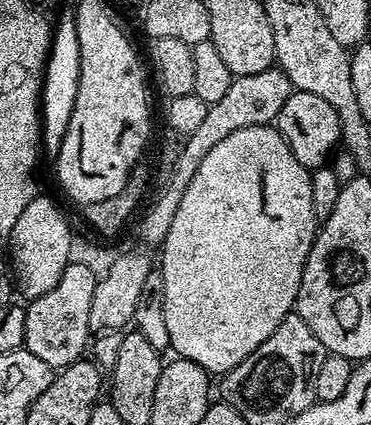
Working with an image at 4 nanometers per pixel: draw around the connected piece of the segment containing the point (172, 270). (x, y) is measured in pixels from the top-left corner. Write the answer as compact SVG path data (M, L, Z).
M268 124L247 126L243 130L235 130L235 134L227 134L227 138L223 138L223 142L213 147L207 154L207 158L203 158L203 162L199 162L199 170L195 170L195 178L191 178L191 186L187 186L183 194L183 202L179 202L179 210L175 210L171 230L167 230L167 238L160 249L162 252L159 271L163 274L165 283L165 313L167 314L169 348L178 357L198 363L210 374L230 372L235 366L239 366L239 362L243 362L243 358L247 358L247 354L263 346L263 342L267 342L267 338L275 334L279 322L283 322L285 315L294 311L305 263L319 227L319 222L315 218L315 206L311 206L312 181L310 169L304 168L299 163L295 154L291 154L281 133L276 127Z

